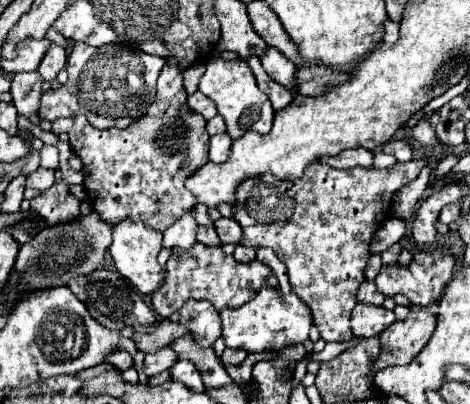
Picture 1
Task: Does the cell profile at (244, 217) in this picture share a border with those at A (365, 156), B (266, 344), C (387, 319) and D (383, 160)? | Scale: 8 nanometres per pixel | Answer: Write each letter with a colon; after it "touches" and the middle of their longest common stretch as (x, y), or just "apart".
A: touches (343, 168)
B: touches (305, 304)
C: touches (349, 320)
D: touches (385, 169)

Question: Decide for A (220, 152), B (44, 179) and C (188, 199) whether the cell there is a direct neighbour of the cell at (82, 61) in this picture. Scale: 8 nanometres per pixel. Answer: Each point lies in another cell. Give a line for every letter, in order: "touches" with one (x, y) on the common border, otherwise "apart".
A: apart
B: apart
C: touches (117, 127)

